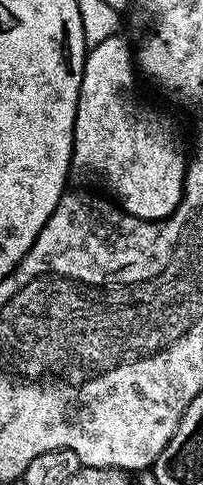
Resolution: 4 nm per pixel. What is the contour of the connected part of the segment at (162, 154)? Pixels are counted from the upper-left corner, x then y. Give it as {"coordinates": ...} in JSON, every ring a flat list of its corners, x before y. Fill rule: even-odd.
{"coordinates":[[123,36,104,40,103,44,86,53,83,84,79,88,79,104,75,116,72,169,82,170,85,174,98,174,110,190,108,193,125,213,148,222,158,222,160,218,171,216,181,203,187,154,186,151,181,151,168,120,141,106,137,99,137,78,139,79,139,74,135,69,135,54,131,42,129,46,128,40]]}

